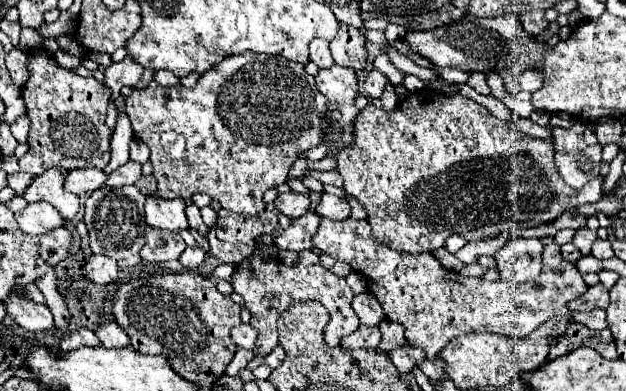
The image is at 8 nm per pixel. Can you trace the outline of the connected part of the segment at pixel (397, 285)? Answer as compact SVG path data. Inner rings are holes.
M320 219L314 247L362 273L368 281L368 291L380 301L386 319L404 325L408 345L420 347L428 359L436 359L440 349L452 339L472 331L500 333L516 339L526 337L550 317L566 315L568 303L588 289L576 265L562 257L560 245L556 243L544 247L544 269L538 279L524 285L462 277L456 271L444 269L428 251L414 255L394 251L370 237L366 219Z

